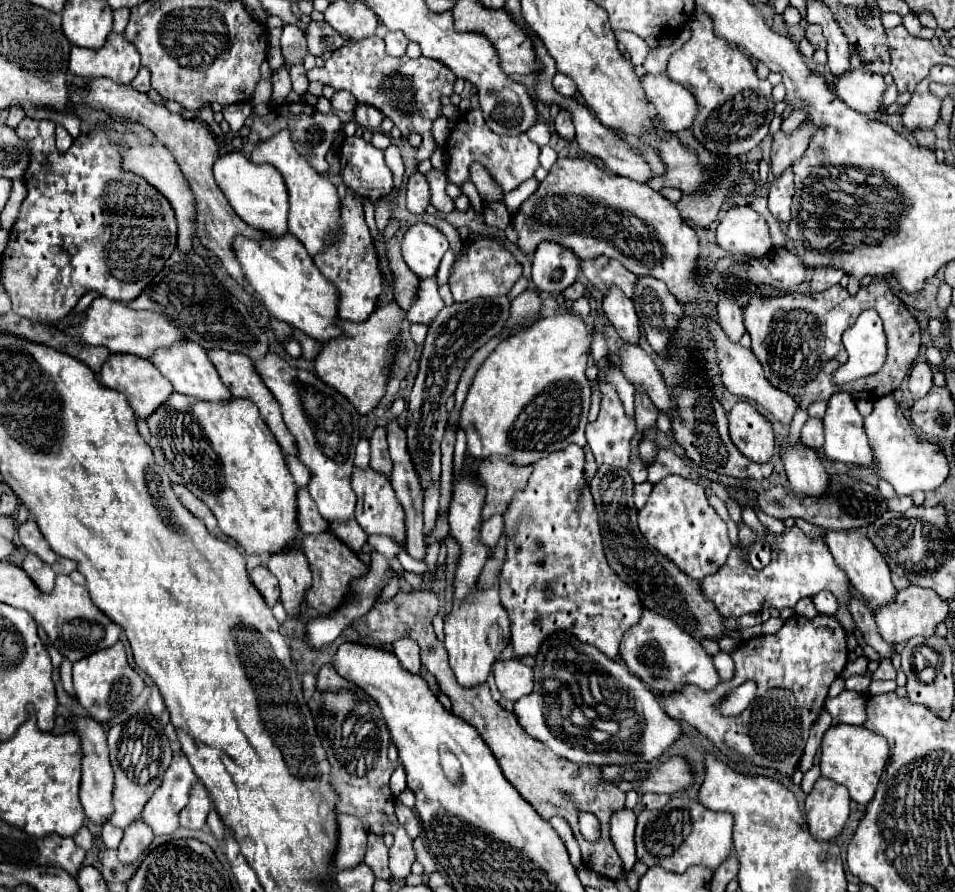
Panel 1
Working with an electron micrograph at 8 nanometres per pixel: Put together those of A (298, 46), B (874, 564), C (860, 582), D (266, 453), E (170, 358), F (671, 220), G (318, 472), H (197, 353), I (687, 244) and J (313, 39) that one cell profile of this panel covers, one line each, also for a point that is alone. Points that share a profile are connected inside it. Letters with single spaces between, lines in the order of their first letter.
A
B C
D
E H
F I
G
J

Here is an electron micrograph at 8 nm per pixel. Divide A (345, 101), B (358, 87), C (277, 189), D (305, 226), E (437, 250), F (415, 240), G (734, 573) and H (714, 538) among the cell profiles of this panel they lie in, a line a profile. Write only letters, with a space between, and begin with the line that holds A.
A
B
C
D
E F
G
H

